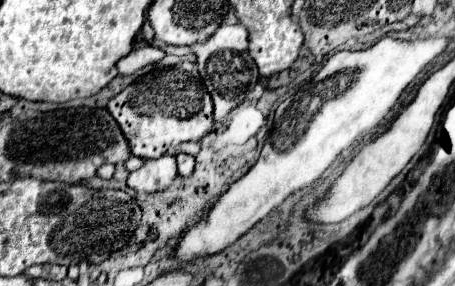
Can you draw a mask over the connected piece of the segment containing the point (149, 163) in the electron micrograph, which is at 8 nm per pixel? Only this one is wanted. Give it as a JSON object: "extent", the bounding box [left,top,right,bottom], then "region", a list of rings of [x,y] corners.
{"extent":[127,154,177,192],"region":[[[171,154],[159,156],[155,160],[145,160],[145,164],[131,172],[127,186],[135,192],[155,192],[167,188],[177,176],[177,162]]]}

